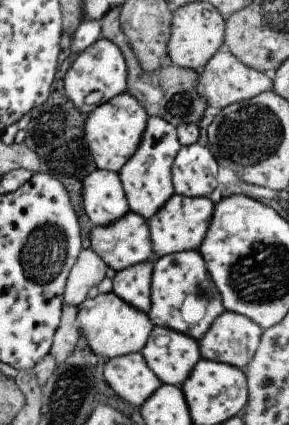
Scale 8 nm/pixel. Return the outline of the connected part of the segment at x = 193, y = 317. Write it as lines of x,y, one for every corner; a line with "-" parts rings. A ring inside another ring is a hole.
180,251
154,260
147,317
154,327
166,327
200,340
224,307
203,258
196,251

